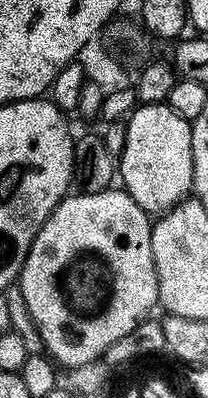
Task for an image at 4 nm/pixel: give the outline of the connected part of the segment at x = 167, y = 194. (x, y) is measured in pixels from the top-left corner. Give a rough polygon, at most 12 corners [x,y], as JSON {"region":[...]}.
{"region":[[168,106],[127,118],[118,177],[149,215],[192,189],[192,126]]}

